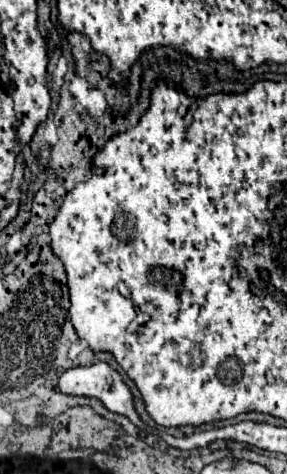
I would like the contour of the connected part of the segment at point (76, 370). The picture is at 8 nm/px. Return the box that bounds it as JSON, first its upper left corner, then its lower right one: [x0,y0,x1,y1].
[58,361,146,429]

